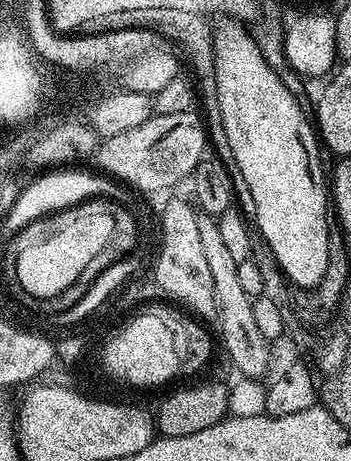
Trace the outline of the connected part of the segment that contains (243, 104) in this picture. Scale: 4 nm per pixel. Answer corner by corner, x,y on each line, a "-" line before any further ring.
224,23
220,29
219,37
214,39
212,44
212,52
216,54
216,79
217,79
217,99
222,107
222,127
226,127
226,139
230,151
234,151
234,163
236,164
235,172
240,173
240,177
244,180
244,185
248,188
248,197
252,200
252,213
256,216
255,228
260,228
259,236
266,242
277,263
280,265
281,271
287,280
293,282
294,285
310,287
314,285
322,275
326,275
326,263
330,259
330,240
328,241
328,217
330,221
330,185
326,180
326,169
320,166
320,149
321,142
318,140
317,130
314,128
310,117
303,113
302,107
299,106
298,99
294,97
286,89
286,85
282,83
282,79
275,74
275,71
267,65
266,59
263,58
262,51
259,49
259,43
256,38
243,24
240,23

